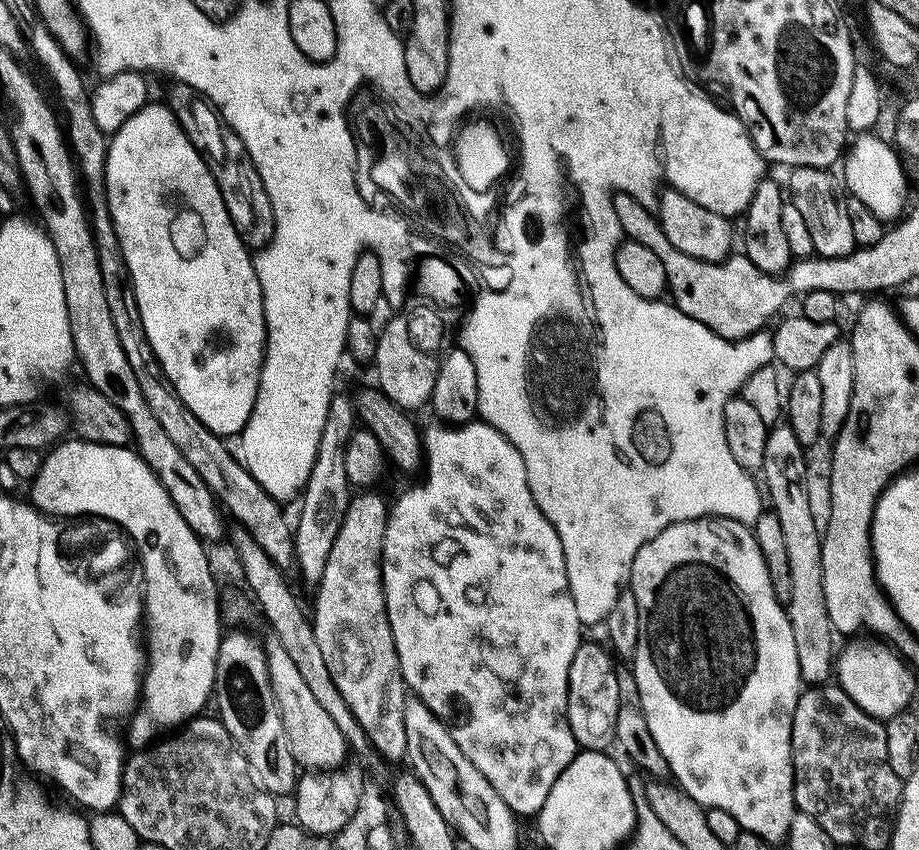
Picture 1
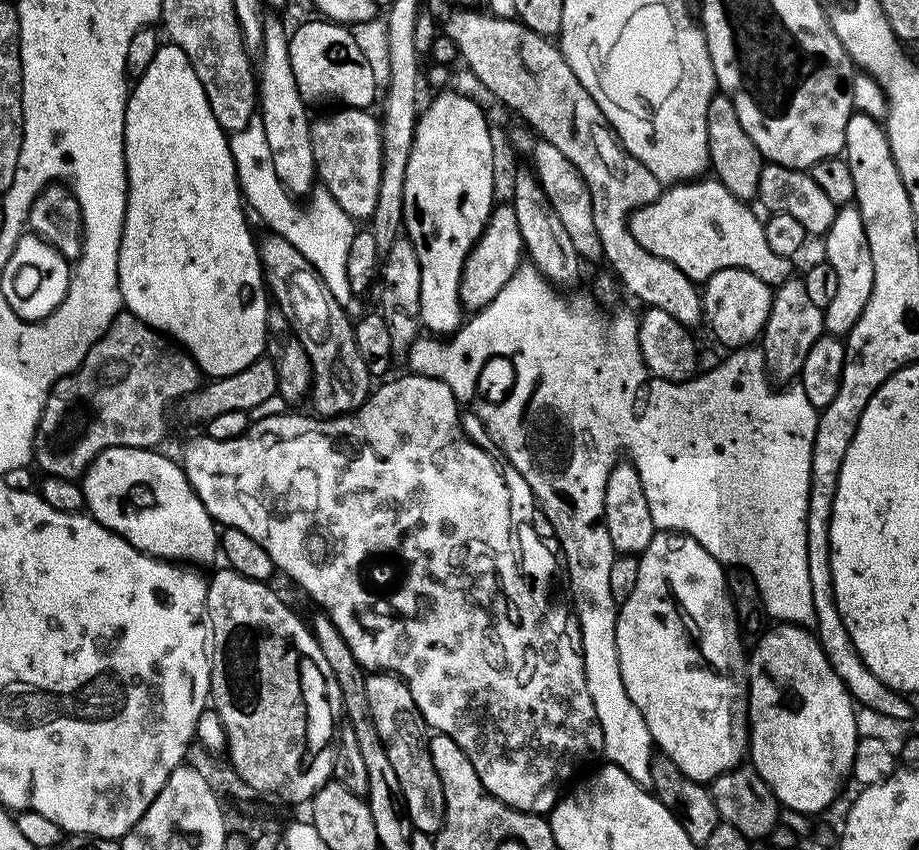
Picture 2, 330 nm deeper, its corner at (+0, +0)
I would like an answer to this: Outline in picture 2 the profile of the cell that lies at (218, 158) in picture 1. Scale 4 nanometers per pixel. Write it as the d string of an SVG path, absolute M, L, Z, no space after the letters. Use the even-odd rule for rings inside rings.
M267 235L258 240L264 282L310 358L313 379L310 401L316 407L315 415L320 418L349 415L368 401L374 388L374 377L366 370L366 362L362 362L358 351L353 317L348 317L349 309L330 294L319 270L287 238Z

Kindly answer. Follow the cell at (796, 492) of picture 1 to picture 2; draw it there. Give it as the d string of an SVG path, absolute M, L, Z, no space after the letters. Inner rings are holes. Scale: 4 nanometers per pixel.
M793 274L786 282L775 285L770 318L766 318L762 337L765 366L771 379L776 382L795 381L800 375L802 365L806 363L806 354L810 354L814 342L818 342L818 338L823 335L825 335L824 310L811 300L803 279Z

